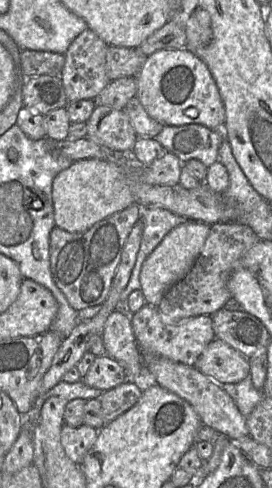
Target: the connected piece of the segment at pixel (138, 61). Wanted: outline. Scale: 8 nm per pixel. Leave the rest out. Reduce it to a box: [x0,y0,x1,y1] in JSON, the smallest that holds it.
[106,46,147,81]

